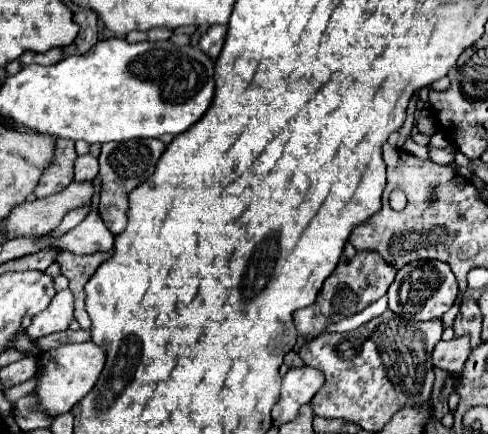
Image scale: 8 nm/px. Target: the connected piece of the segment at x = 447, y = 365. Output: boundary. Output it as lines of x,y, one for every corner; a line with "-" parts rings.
468,336
452,338
452,340
440,340
432,352
434,366
446,370
446,372
460,372
472,352

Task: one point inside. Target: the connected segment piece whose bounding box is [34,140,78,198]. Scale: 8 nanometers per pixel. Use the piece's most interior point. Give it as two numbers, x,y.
61,173

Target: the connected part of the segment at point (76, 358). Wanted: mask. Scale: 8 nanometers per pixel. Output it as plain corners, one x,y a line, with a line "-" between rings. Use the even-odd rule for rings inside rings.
82,342
82,344
66,344
56,350
44,352
38,360
40,366
44,366
44,374
40,378
40,384
36,386
36,394
40,398
40,408
44,412
50,412
52,416
60,416
74,408
96,384
100,378
100,372
104,368
104,348

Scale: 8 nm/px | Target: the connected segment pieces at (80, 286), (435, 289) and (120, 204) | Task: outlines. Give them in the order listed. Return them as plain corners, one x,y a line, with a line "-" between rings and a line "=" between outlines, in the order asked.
60,252
56,256
56,262
62,266
62,274
70,280
70,290
76,298
76,320
84,330
90,330
90,316
84,310
84,284
90,280
90,276
96,272
96,268
106,262
112,254
110,252
94,252
76,256
72,252
=
418,260
398,270
396,280
388,288
386,296
388,296
388,310
392,310
394,314
412,316
414,320
432,320
440,318
454,306
454,300
458,296
458,284
448,264
438,260
=
128,140
120,144
102,144
100,152
100,216
110,232
120,234
126,228
126,212
128,212
128,194
142,184
148,176
154,174
156,162
164,152
164,144
160,140

